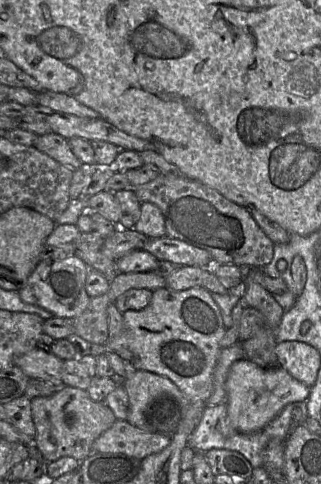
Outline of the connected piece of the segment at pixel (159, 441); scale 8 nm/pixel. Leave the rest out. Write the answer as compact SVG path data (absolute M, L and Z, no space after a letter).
M127 420L115 423L92 444L92 451L122 453L140 460L158 453L170 443L170 436L159 432L147 432L133 426Z

